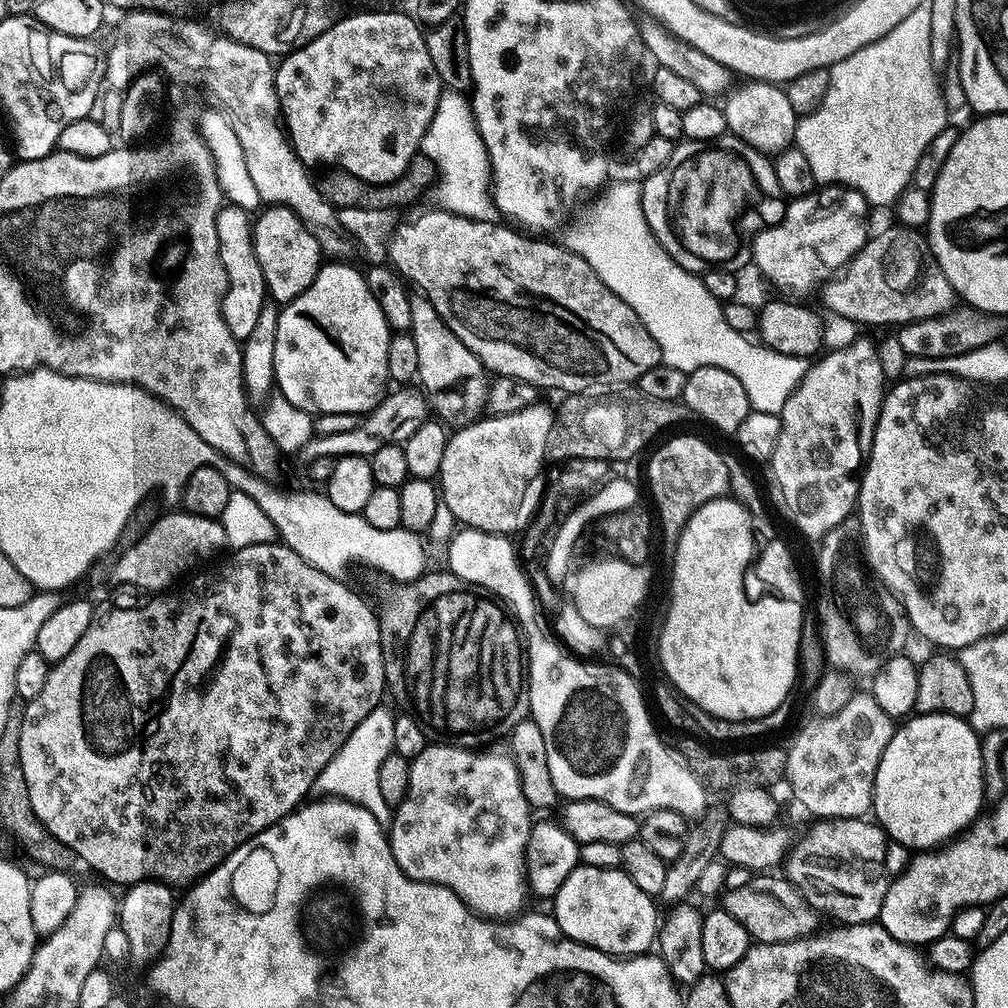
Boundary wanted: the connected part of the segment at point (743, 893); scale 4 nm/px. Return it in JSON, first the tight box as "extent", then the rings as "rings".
{"extent":[722,874,822,944],"rings":[[[780,874],[753,875],[746,886],[725,891],[722,896],[722,907],[746,926],[749,936],[758,944],[781,944],[811,936],[822,920],[821,913],[808,904],[808,899],[789,880],[776,875]]]}

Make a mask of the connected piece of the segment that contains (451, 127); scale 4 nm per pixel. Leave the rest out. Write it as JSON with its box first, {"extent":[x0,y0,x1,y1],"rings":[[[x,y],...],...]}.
{"extent":[422,91,498,220],"rings":[[[445,91],[441,95],[438,106],[434,110],[434,118],[424,135],[422,145],[423,155],[429,156],[436,162],[439,173],[438,189],[440,188],[439,207],[445,212],[456,216],[465,216],[471,220],[496,220],[498,213],[490,195],[490,169],[488,167],[488,151],[486,150],[476,120],[472,117],[471,103],[459,91]]]}

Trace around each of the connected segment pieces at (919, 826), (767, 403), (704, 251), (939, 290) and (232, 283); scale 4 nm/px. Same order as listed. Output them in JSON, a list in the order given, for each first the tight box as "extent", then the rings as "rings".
[{"extent":[871,712,985,850],"rings":[[[941,712],[916,714],[901,724],[895,729],[878,762],[871,811],[875,823],[895,843],[904,844],[913,850],[935,850],[965,831],[981,815],[980,807],[985,807],[981,737],[967,719]]]},{"extent":[716,324,810,414],"rings":[[[720,324],[720,328],[716,328],[716,340],[720,340],[720,344],[716,344],[716,366],[720,368],[720,360],[724,360],[721,369],[730,370],[730,374],[742,382],[751,411],[778,414],[782,406],[786,406],[793,390],[800,385],[800,380],[810,367],[809,361],[802,356],[778,354],[755,339],[747,339],[750,338],[743,332],[732,336],[732,332]]]},{"extent":[640,134,784,274],"rings":[[[731,134],[713,140],[684,140],[677,143],[674,154],[670,154],[670,162],[666,162],[658,174],[650,174],[643,181],[640,193],[642,210],[654,238],[658,238],[674,262],[681,264],[687,272],[697,274],[708,272],[711,268],[739,273],[740,268],[749,267],[752,264],[750,241],[753,230],[761,227],[763,204],[775,196],[784,196],[782,186],[778,186],[778,178],[774,178],[772,160]]]},{"extent":[823,226,958,326],"rings":[[[907,226],[884,228],[880,233],[873,235],[858,250],[850,263],[844,265],[842,271],[833,276],[823,287],[824,302],[829,310],[844,320],[853,320],[856,324],[896,324],[903,326],[915,320],[925,320],[935,316],[945,316],[953,311],[958,297],[946,274],[942,274],[942,266],[932,253],[928,244],[927,235],[923,231]]]},{"extent":[218,204,266,342],"rings":[[[237,204],[221,207],[218,214],[220,257],[228,275],[228,289],[224,295],[224,317],[226,326],[230,326],[230,334],[234,334],[234,338],[241,342],[250,338],[254,326],[258,323],[258,314],[262,314],[266,303],[262,266],[258,266],[258,254],[254,254],[253,223],[249,209],[239,208]]]}]

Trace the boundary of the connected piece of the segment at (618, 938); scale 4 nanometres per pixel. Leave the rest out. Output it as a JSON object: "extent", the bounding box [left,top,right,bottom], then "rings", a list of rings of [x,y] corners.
{"extent":[554,864,658,958],"rings":[[[580,864],[562,882],[554,897],[554,915],[565,937],[576,940],[608,956],[631,958],[642,956],[658,940],[657,901],[642,894],[620,868],[599,868]]]}

